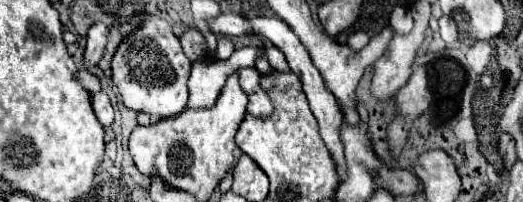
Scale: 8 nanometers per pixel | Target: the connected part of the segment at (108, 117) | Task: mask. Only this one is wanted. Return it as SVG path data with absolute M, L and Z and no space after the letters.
M98 91L92 95L92 105L94 105L94 113L98 119L102 119L102 123L108 127L114 121L114 109L110 103L110 97L106 95L106 91Z

